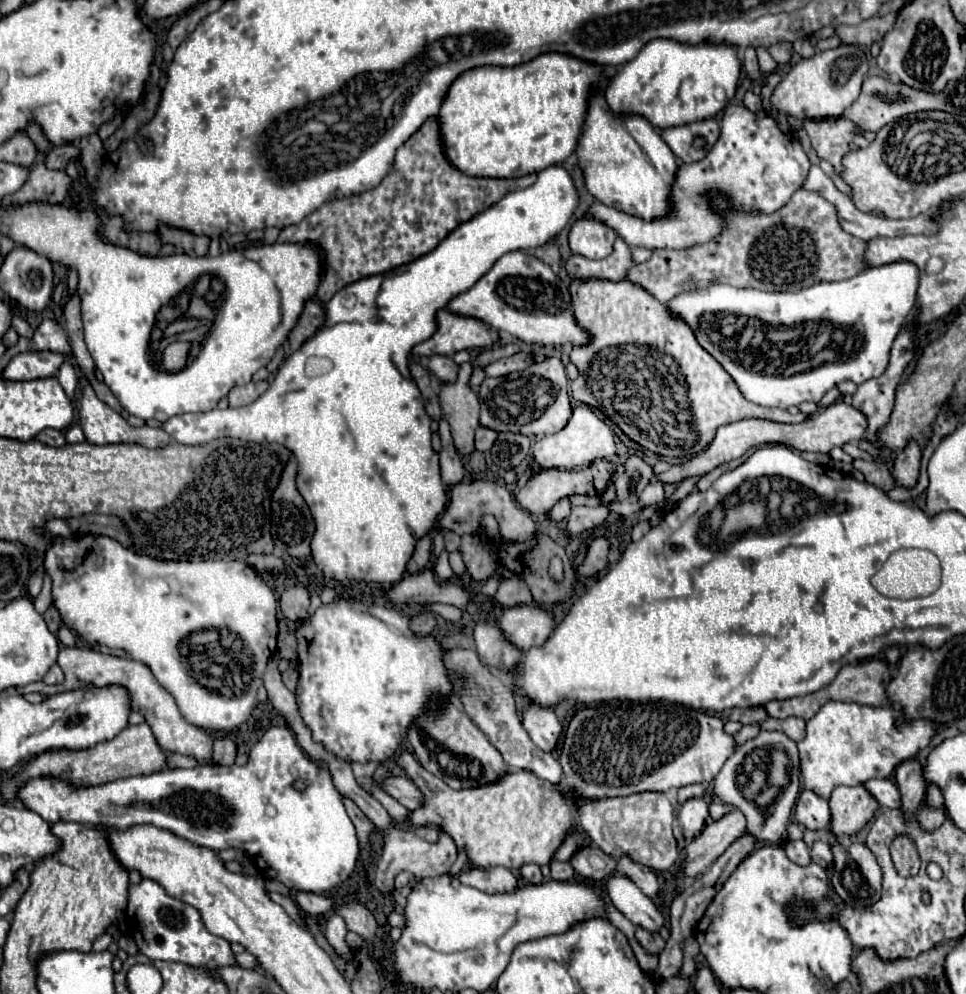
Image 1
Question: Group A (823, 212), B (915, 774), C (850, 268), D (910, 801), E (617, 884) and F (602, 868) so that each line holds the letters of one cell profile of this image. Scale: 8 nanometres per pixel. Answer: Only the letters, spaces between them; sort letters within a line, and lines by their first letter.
A C
B D
E
F

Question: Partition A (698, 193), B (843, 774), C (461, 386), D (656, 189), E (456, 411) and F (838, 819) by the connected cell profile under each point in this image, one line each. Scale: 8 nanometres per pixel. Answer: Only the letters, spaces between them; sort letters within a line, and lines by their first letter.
A
B
C E
D
F

